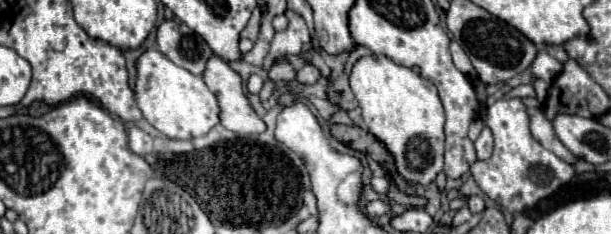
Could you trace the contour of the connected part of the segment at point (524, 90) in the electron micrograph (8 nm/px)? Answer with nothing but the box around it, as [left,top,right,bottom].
[505,84,536,99]

